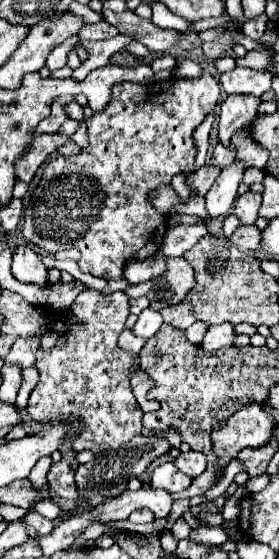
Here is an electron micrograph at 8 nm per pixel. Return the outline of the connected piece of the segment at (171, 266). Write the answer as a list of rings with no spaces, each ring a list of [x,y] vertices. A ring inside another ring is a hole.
[[[166,257],[166,273],[164,277],[164,287],[158,293],[158,289],[152,289],[146,297],[150,301],[150,307],[160,311],[162,307],[170,305],[170,303],[180,303],[194,287],[196,287],[196,277],[194,277],[194,269],[192,265],[188,265],[188,261],[184,257]],[[160,295],[160,299],[158,299]]]

